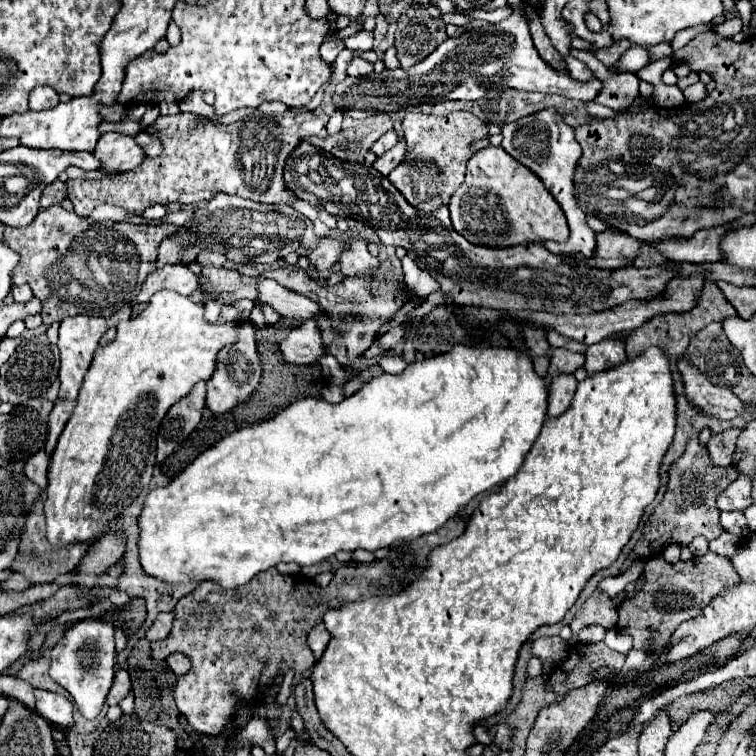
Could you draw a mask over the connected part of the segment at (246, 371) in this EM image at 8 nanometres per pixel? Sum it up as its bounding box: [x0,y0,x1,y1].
[206,322,260,414]

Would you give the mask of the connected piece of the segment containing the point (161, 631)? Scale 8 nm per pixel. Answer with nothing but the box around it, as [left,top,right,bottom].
[146,612,174,642]

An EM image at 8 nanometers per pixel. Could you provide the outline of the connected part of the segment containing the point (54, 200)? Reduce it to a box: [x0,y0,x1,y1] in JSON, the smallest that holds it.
[40,180,66,208]

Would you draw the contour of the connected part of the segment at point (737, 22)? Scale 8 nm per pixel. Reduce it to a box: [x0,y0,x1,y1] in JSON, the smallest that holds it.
[714,16,742,38]

